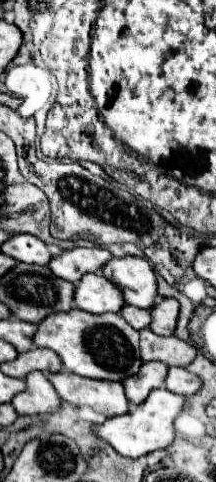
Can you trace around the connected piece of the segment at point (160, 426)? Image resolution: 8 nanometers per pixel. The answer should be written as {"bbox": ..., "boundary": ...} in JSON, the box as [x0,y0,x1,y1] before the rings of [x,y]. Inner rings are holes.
{"bbox":[93,389,183,457],"boundary":[[[153,389],[153,393],[149,393],[149,397],[141,403],[135,405],[133,411],[125,413],[125,415],[117,415],[117,417],[109,417],[103,423],[93,425],[93,433],[109,443],[119,455],[123,457],[141,457],[147,455],[155,449],[165,449],[169,447],[169,443],[173,441],[173,419],[181,413],[183,409],[183,395],[175,395],[167,389]]]}

